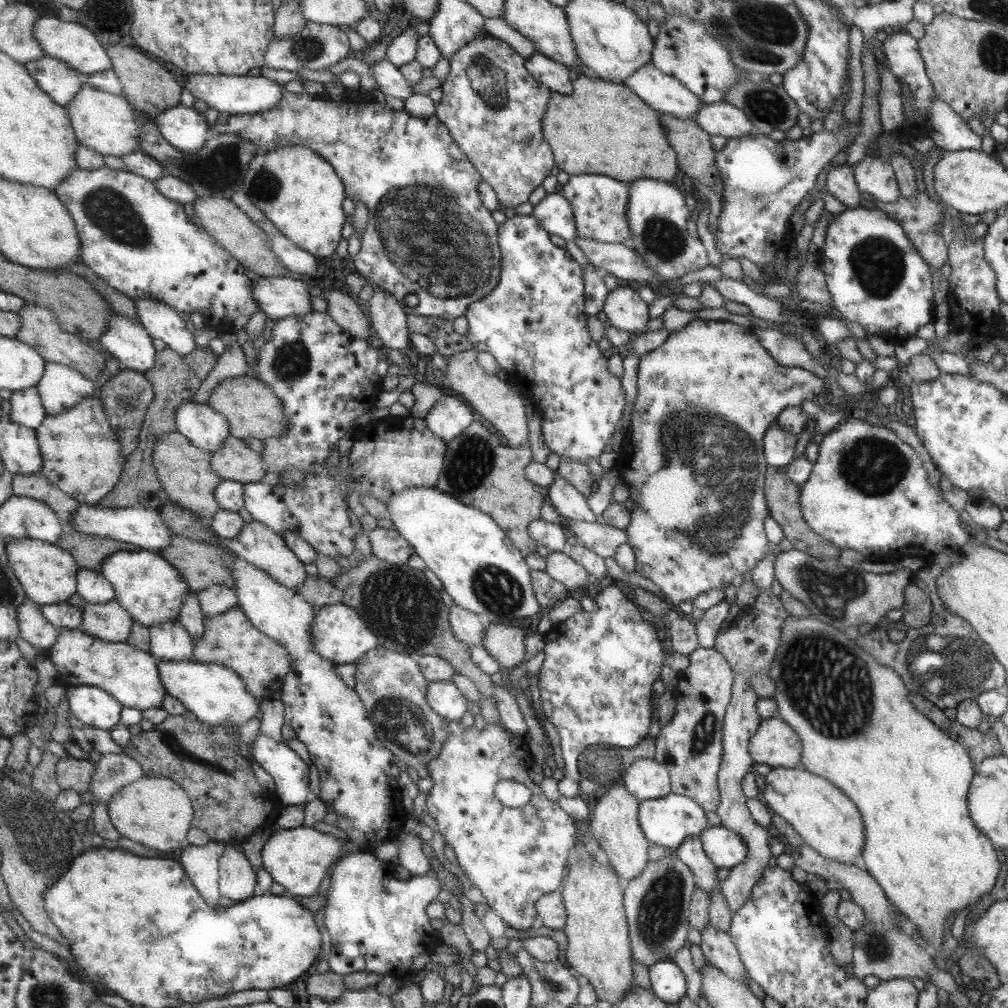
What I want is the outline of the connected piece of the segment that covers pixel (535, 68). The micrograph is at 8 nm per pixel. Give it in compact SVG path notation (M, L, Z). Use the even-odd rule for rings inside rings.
M535 52L525 60L524 66L529 74L551 92L563 95L573 92L570 71L556 61Z

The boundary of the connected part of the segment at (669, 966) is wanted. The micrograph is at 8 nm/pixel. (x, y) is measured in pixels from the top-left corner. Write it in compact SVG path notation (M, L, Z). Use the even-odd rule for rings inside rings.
M659 961L648 968L651 992L658 999L667 1004L677 1004L679 1000L687 996L688 982L685 981L684 973L677 964Z

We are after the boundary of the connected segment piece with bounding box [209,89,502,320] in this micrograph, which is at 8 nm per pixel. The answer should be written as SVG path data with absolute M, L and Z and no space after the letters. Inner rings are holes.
M359 89L355 92L341 90L327 90L320 95L311 95L307 92L289 92L284 90L283 102L277 108L263 111L261 113L251 114L219 114L214 125L210 126L210 132L218 132L219 134L236 134L245 140L250 140L259 146L262 152L273 150L282 145L297 145L301 144L307 148L312 148L315 152L319 152L324 156L325 160L329 161L333 168L337 170L337 175L341 177L345 185L347 196L353 201L361 202L366 206L368 217L365 231L360 237L359 252L352 257L353 268L357 271L356 274L361 276L372 287L380 287L385 292L389 293L399 304L403 304L403 296L406 294L415 294L418 304L413 308L405 308L407 315L419 315L439 317L445 320L455 320L458 316L463 316L468 311L468 306L476 303L477 300L484 299L485 295L492 290L499 282L500 264L502 256L499 256L497 248L498 230L497 224L491 220L491 211L481 206L481 200L477 196L477 184L479 184L479 173L476 172L475 166L471 164L465 156L464 151L459 147L456 141L453 140L448 128L441 124L441 121L431 115L428 118L411 117L404 110L391 110L387 105L383 108L370 103L369 94ZM333 91L341 96L341 100L331 100L328 94Z

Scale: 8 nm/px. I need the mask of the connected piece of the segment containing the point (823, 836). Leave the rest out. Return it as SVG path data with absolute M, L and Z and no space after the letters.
M772 767L764 776L765 786L760 799L789 823L803 843L829 860L845 864L859 864L865 840L864 823L860 811L831 781L807 772L805 768Z

